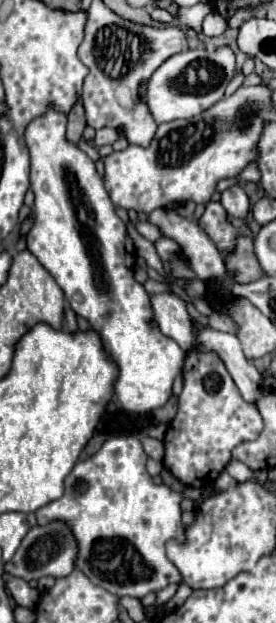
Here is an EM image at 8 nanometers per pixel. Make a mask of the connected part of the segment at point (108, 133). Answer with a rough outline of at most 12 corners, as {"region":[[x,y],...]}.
{"region":[[115,128],[97,130],[95,144],[113,144],[119,138]]}

